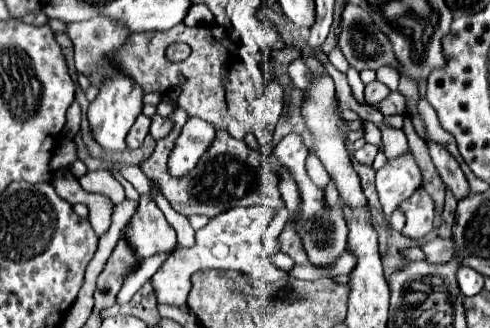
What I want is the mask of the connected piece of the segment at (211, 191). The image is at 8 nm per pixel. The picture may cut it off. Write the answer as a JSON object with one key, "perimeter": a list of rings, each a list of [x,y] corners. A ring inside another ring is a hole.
{"perimeter":[[[177,108],[169,114],[169,120],[173,122],[171,132],[165,138],[157,140],[155,152],[141,164],[141,170],[145,176],[159,182],[159,188],[161,188],[163,196],[169,200],[169,204],[173,206],[173,210],[177,210],[183,216],[205,214],[205,216],[213,218],[215,214],[221,214],[223,210],[229,210],[235,206],[255,206],[255,204],[265,204],[269,208],[285,206],[285,200],[279,192],[279,170],[283,166],[279,162],[271,160],[273,154],[267,154],[265,164],[263,164],[263,154],[259,150],[251,150],[245,142],[235,140],[229,134],[217,134],[211,148],[199,160],[199,164],[195,166],[195,170],[189,176],[185,176],[181,180],[171,178],[167,174],[167,156],[173,148],[175,138],[179,136],[179,130],[183,128],[183,122],[187,120],[187,112]]]}

